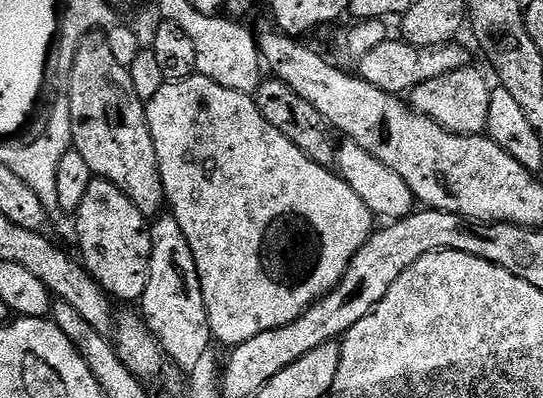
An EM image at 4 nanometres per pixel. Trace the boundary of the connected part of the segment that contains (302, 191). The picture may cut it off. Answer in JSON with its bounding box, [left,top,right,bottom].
[146,75,373,347]

